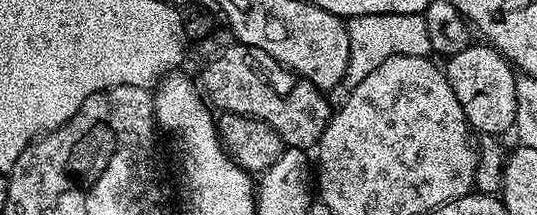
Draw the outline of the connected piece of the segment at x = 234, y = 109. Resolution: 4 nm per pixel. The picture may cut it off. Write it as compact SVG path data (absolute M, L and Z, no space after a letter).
M238 44L230 45L227 47L224 45L203 70L201 90L206 101L216 111L223 110L219 112L226 112L231 116L257 118L259 121L269 124L281 136L284 147L310 151L325 132L333 113L333 106L327 103L328 95L306 80L300 81L298 83L300 86L293 87L287 95L278 94L255 71L248 47Z

